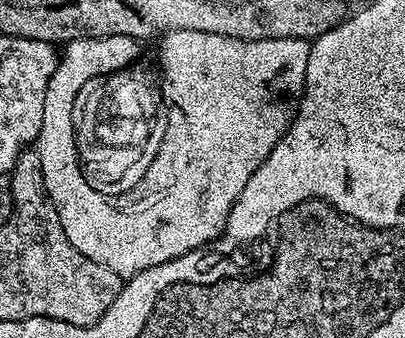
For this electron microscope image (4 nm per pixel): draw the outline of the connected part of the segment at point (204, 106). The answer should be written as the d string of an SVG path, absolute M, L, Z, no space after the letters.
M175 30L172 34L163 35L163 37L159 39L158 44L160 44L160 70L164 73L164 90L168 93L166 110L184 112L184 114L188 114L190 118L189 122L166 124L166 132L162 136L162 144L158 148L158 156L154 156L154 160L152 161L156 166L176 166L176 178L181 178L183 182L186 182L186 189L188 189L188 220L186 220L186 216L184 216L184 224L182 224L184 238L182 238L182 240L178 240L176 244L170 244L170 246L144 246L144 244L146 244L146 211L136 211L133 214L122 212L119 207L105 198L103 194L94 192L94 188L90 188L90 184L86 180L84 169L80 166L80 157L76 151L76 135L72 128L72 112L78 105L78 99L84 87L103 74L127 71L129 67L131 67L128 65L140 54L141 43L137 41L137 39L131 38L130 36L79 38L78 40L67 43L67 45L63 47L62 53L59 55L56 67L54 68L54 76L50 76L50 84L46 88L46 108L42 108L42 128L38 132L34 143L34 149L38 152L38 160L42 160L42 180L46 184L48 199L54 204L54 208L62 220L62 232L66 232L66 240L70 240L70 244L74 244L74 248L78 248L78 252L82 252L82 256L90 256L90 260L94 260L94 264L102 264L104 267L110 268L110 272L120 275L121 279L124 280L132 278L138 272L142 272L146 268L154 268L158 264L166 264L170 260L180 258L183 254L189 254L191 250L207 247L223 235L224 225L230 216L232 206L238 200L242 188L246 188L246 180L250 180L250 176L254 176L254 172L258 172L262 160L266 160L266 156L270 156L270 152L276 147L278 140L288 130L288 125L290 125L293 120L294 111L298 106L297 99L299 99L304 92L306 64L310 60L310 42L307 38L242 40L241 38L228 38L225 34L211 34L210 32L202 32L201 30Z

